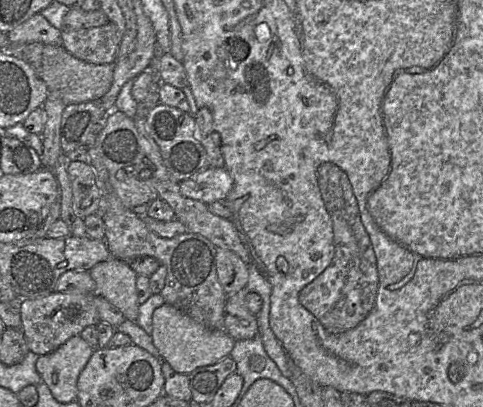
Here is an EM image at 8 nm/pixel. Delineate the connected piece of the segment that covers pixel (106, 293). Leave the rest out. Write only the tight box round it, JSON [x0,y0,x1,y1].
[90,258,138,322]

